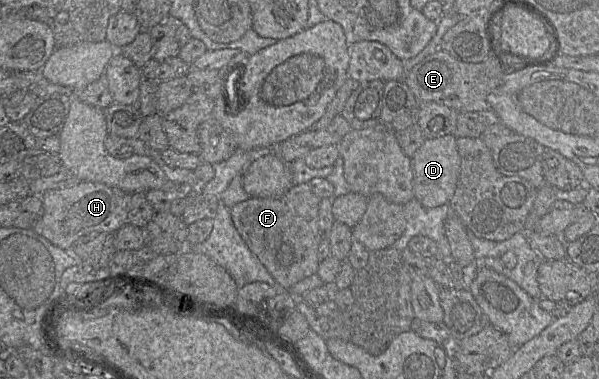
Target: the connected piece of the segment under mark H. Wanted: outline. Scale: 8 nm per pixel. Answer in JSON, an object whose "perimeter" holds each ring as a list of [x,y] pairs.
{"perimeter":[[[79,182],[68,188],[52,189],[41,195],[43,209],[33,230],[51,243],[70,250],[73,243],[90,232],[116,232],[128,222],[128,197],[118,188],[97,182]]]}

